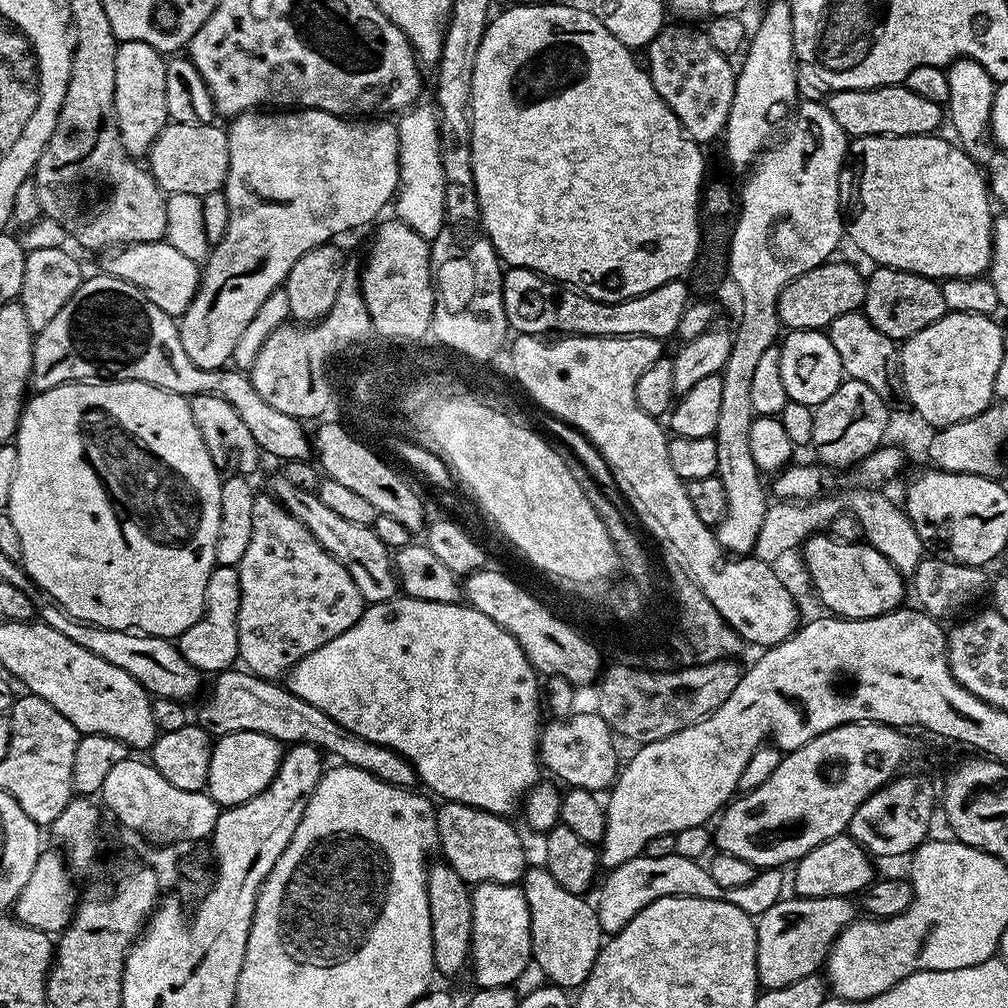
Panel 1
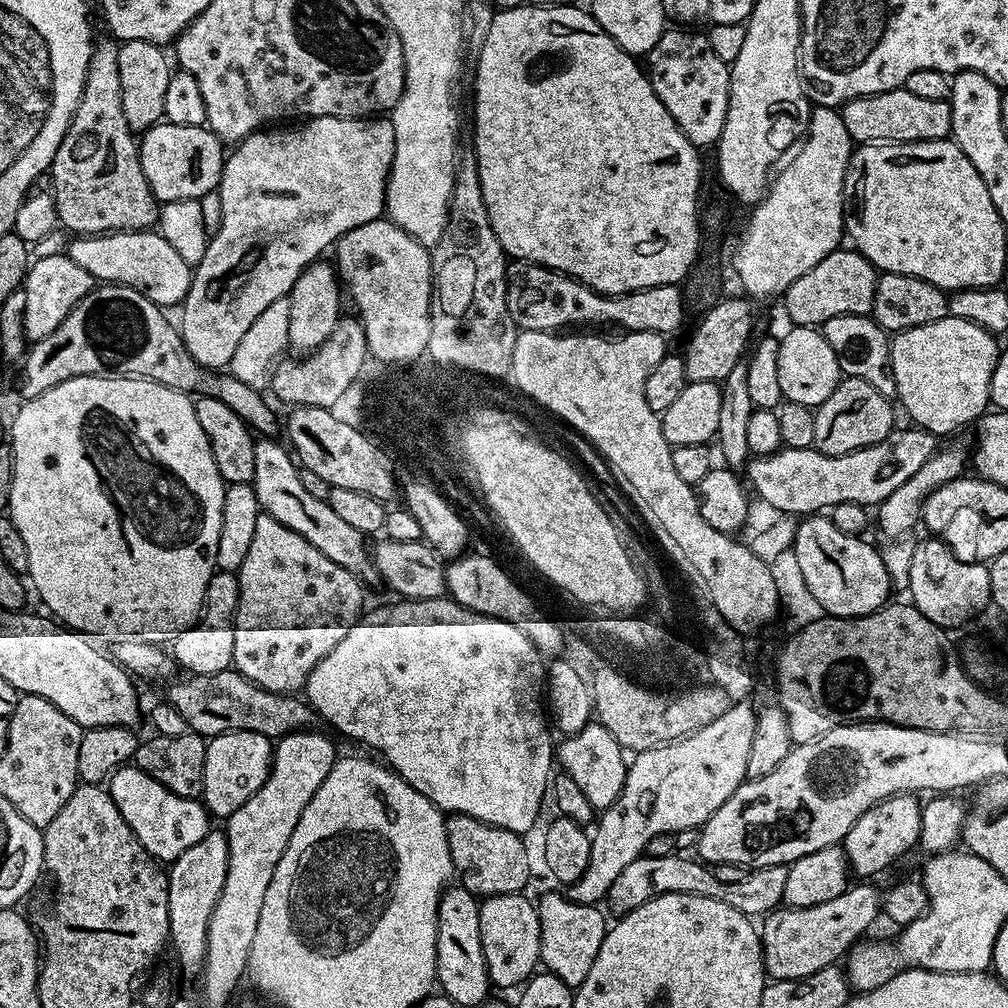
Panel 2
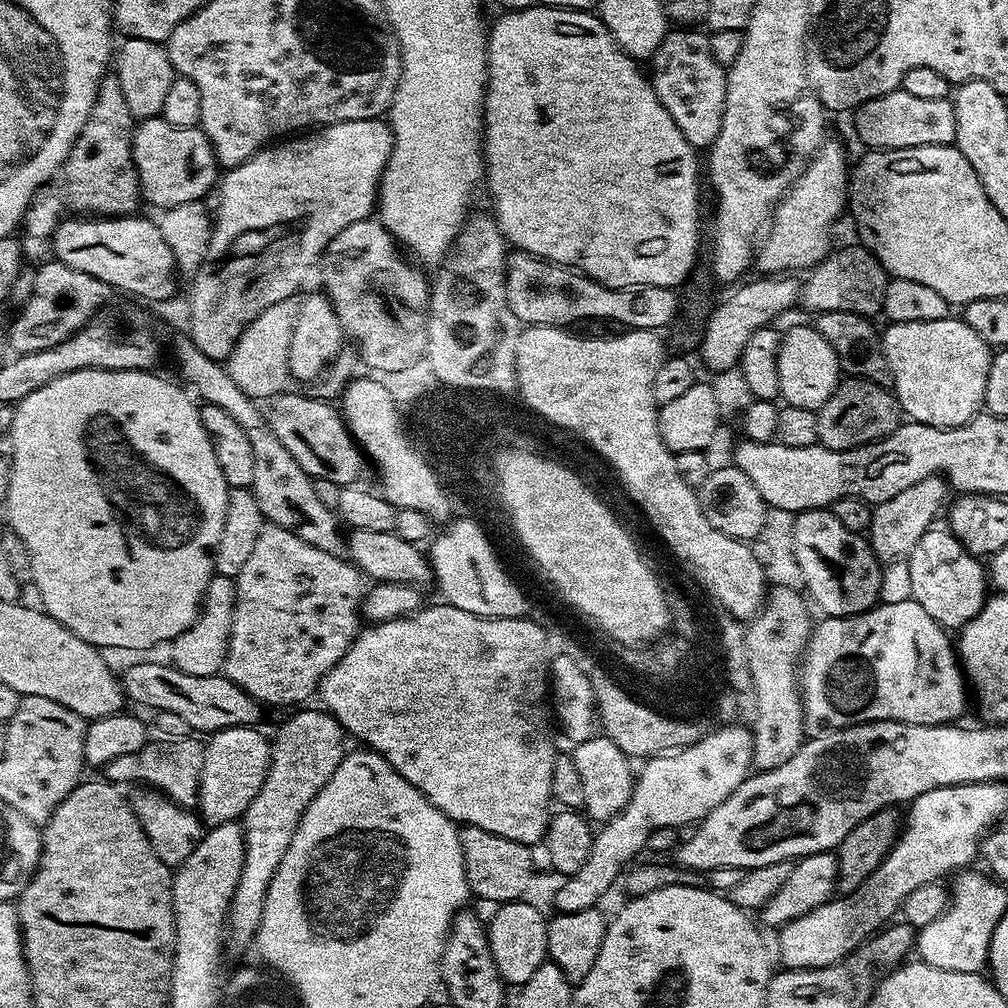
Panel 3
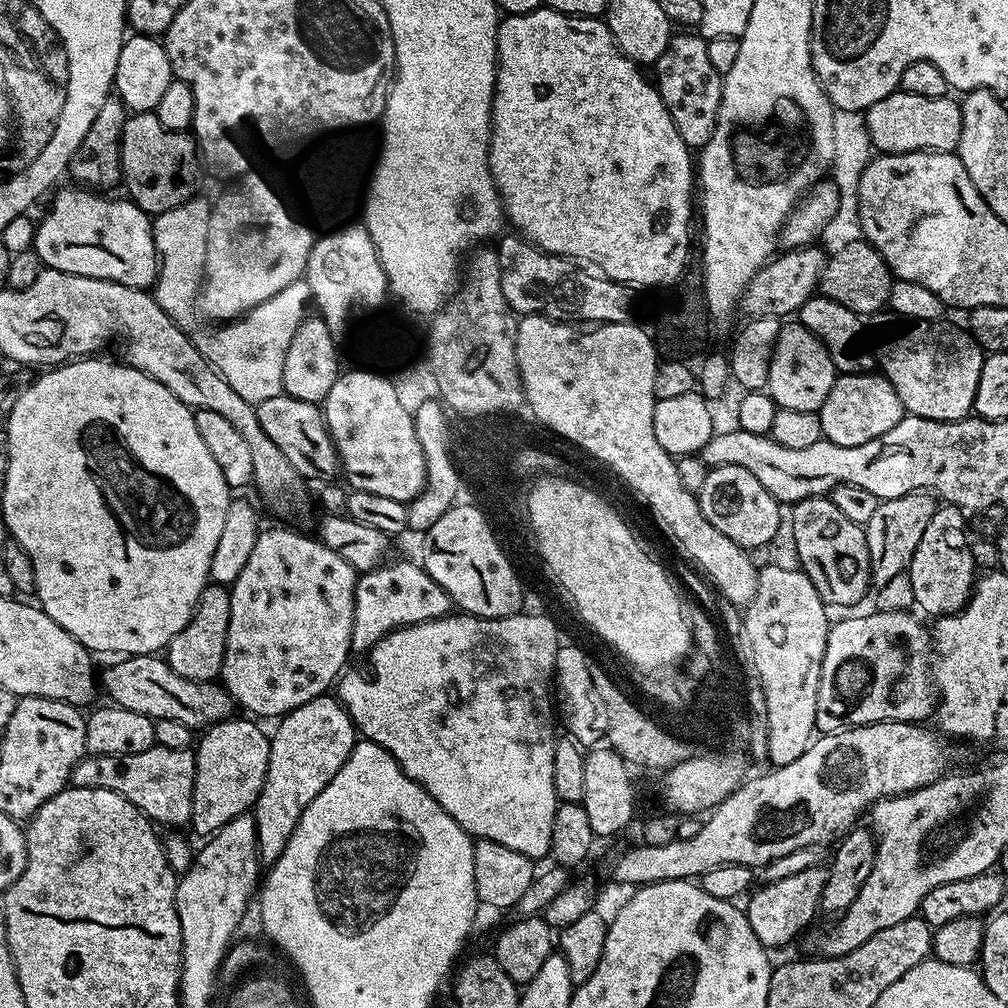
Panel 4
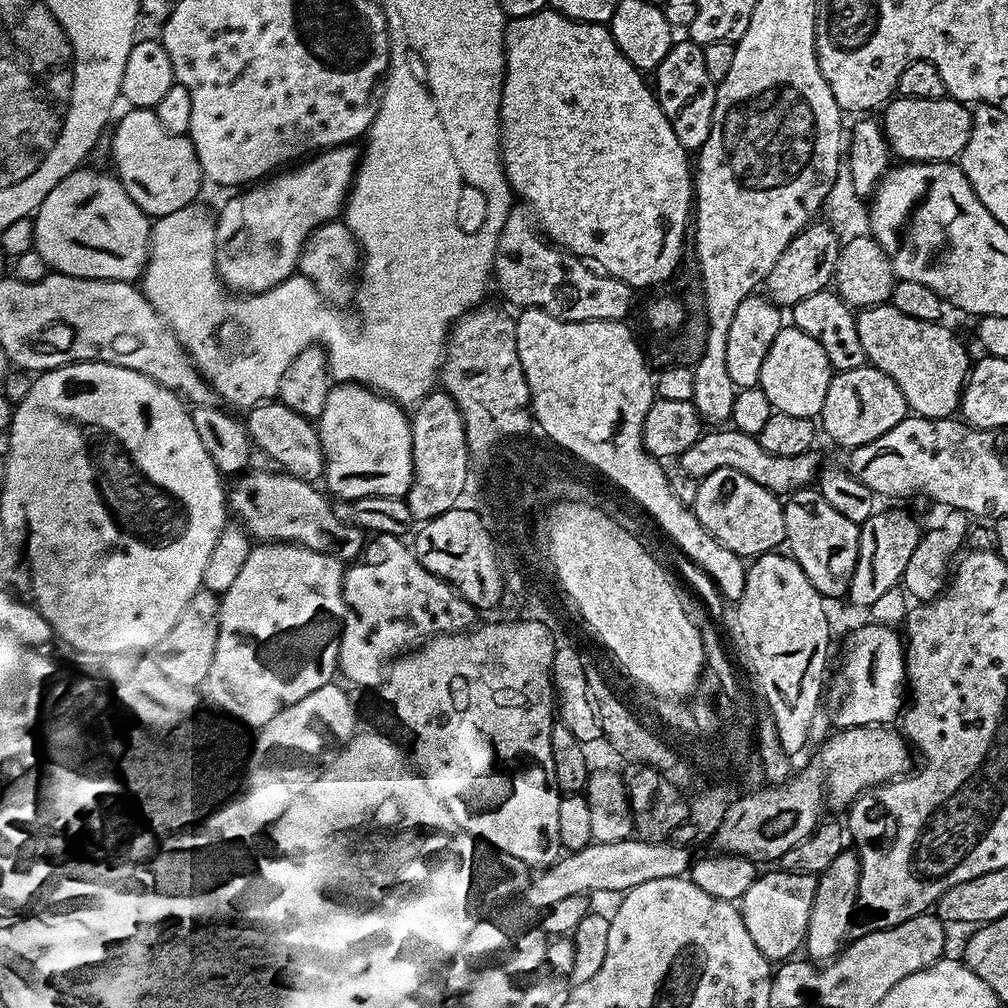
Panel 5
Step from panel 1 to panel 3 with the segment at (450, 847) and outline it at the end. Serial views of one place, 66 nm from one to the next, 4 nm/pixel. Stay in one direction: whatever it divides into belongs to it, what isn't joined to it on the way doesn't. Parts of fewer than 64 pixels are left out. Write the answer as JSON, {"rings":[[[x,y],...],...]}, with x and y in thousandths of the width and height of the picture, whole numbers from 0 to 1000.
{"rings":[[[459,818],[456,821],[456,838],[460,862],[464,872],[464,883],[469,890],[489,893],[489,898],[506,897],[509,893],[523,890],[528,877],[528,845],[525,838],[486,827],[474,819]]]}

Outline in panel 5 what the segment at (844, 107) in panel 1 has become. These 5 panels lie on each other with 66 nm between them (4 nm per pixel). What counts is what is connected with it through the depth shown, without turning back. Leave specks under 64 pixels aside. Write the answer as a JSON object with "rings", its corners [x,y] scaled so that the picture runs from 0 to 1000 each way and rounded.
{"rings":[[[890,94],[875,108],[877,136],[886,156],[897,161],[944,161],[954,153],[958,141],[962,141],[964,113],[961,104],[951,99],[938,97],[899,97]]]}

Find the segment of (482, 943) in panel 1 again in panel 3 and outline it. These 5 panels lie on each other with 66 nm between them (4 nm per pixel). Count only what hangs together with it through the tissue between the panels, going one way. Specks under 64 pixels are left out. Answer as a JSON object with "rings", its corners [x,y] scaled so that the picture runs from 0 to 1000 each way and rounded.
{"rings":[[[523,892],[509,893],[506,897],[495,898],[491,902],[488,914],[483,914],[484,934],[486,935],[486,946],[490,946],[490,958],[494,958],[494,966],[500,972],[501,977],[515,978],[521,976],[530,967],[530,962],[538,958],[544,952],[544,913],[528,897],[523,897]]]}

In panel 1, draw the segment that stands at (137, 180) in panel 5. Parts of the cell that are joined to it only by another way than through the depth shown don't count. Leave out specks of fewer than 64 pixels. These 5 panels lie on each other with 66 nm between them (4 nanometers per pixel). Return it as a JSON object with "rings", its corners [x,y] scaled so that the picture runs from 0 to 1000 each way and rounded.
{"rings":[[[213,122],[209,123],[164,123],[159,131],[158,137],[151,143],[150,151],[146,152],[145,163],[151,175],[162,187],[164,191],[170,192],[192,192],[196,195],[204,195],[209,190],[217,190],[221,188],[222,179],[226,176],[226,133],[221,126],[214,127]]]}

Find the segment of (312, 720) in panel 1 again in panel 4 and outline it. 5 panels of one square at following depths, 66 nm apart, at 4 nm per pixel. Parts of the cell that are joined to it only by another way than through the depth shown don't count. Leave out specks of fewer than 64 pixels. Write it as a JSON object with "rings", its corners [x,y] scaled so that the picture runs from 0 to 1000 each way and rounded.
{"rings":[[[155,649],[124,650],[116,655],[119,656],[109,660],[103,671],[101,667],[101,683],[107,686],[106,693],[110,697],[125,704],[137,704],[137,708],[145,708],[154,715],[173,712],[173,716],[181,716],[191,724],[201,724],[207,718],[231,713],[232,695],[217,678],[181,673],[181,669],[173,669],[166,654]]]}

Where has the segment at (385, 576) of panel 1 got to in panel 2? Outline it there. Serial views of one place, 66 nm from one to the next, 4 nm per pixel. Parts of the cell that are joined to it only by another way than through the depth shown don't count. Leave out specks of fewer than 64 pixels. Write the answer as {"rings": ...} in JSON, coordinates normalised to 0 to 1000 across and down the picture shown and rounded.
{"rings":[[[270,435],[254,437],[254,461],[249,481],[259,505],[276,518],[280,518],[280,522],[300,530],[300,534],[304,534],[304,538],[308,538],[312,546],[319,546],[319,550],[323,550],[327,558],[335,558],[339,565],[347,565],[347,569],[354,571],[358,579],[376,580],[378,573],[369,556],[369,544],[361,541],[362,529],[351,526],[351,522],[346,522],[336,510],[331,510],[324,496],[312,494],[312,491],[300,482],[295,457],[281,439],[278,441],[273,440],[274,438]]]}

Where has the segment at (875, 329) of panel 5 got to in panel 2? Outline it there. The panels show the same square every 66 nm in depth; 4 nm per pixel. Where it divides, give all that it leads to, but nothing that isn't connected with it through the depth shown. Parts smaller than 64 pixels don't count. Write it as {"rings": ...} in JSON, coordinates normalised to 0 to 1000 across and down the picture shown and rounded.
{"rings":[[[942,313],[884,334],[888,396],[891,401],[893,397],[910,426],[936,435],[963,417],[971,418],[981,408],[982,379],[990,352],[988,337],[974,323]]]}

